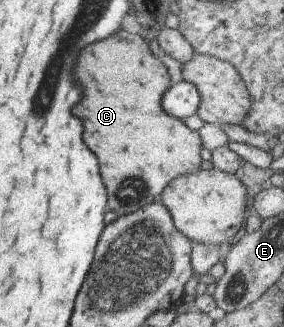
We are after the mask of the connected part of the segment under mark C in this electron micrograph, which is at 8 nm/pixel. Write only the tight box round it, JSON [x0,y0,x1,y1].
[73,29,202,214]

